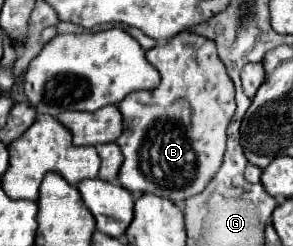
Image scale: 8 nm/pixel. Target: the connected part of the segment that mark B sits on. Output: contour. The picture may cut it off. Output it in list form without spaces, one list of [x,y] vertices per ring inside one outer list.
[[[181,32],[163,46],[147,50],[145,56],[159,70],[161,82],[155,90],[139,90],[127,94],[119,104],[123,114],[123,134],[119,136],[117,144],[125,156],[125,162],[119,170],[117,182],[133,196],[151,192],[173,202],[183,202],[185,198],[203,192],[203,188],[219,170],[225,152],[227,126],[235,112],[235,88],[225,72],[223,62],[217,56],[215,42],[207,40],[205,36]]]

